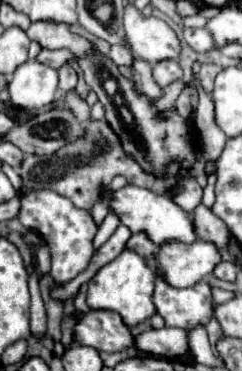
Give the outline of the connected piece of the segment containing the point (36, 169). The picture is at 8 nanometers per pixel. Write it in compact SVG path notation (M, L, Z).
M90 121L86 125L84 137L76 141L76 145L64 145L64 149L58 149L50 157L24 155L24 161L20 165L20 179L22 179L24 191L50 189L62 197L68 197L76 207L90 209L96 201L100 201L102 191L110 187L110 181L116 175L124 175L128 183L152 189L154 193L162 195L176 183L174 179L176 169L178 165L168 167L168 173L170 173L168 179L156 179L154 175L144 173L144 169L140 169L140 165L136 165L136 161L132 161L132 157L128 157L120 149L120 139L112 133L112 129L108 129L106 121Z

